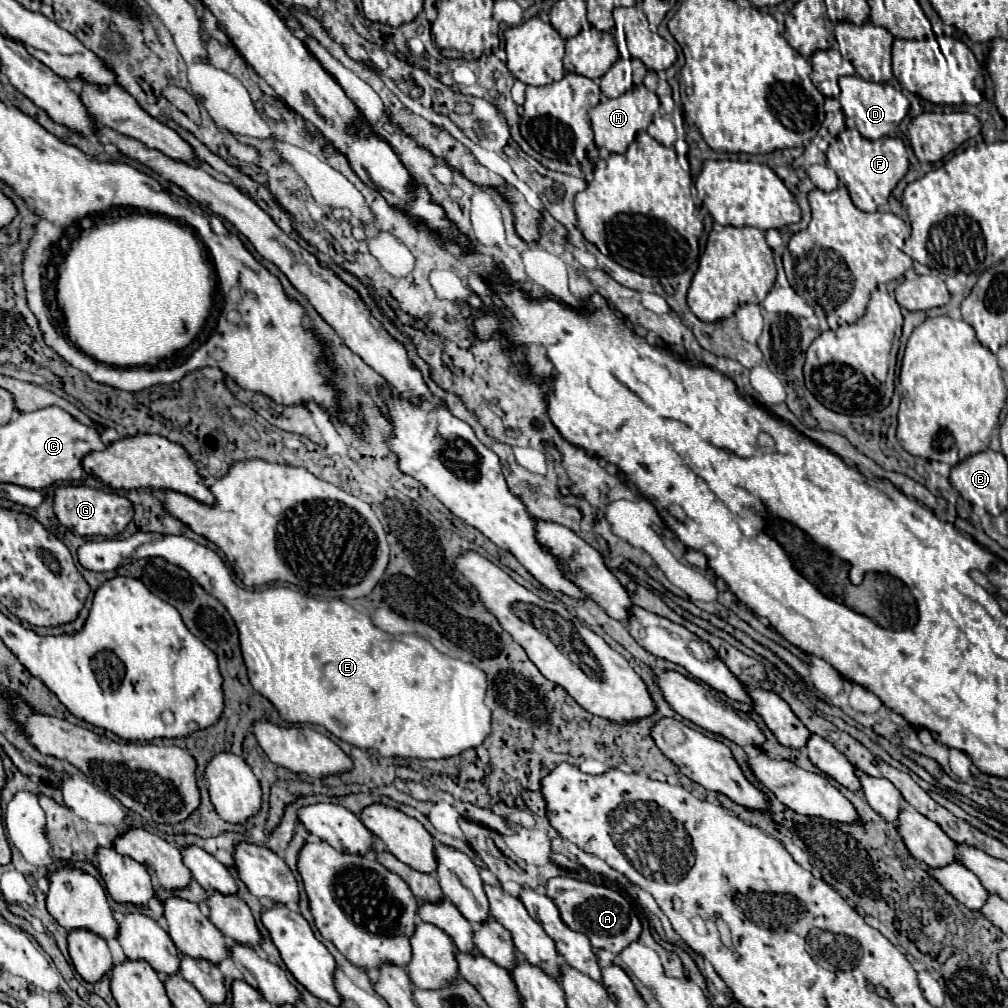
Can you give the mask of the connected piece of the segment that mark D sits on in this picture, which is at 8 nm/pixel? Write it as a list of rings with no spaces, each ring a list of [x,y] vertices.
[[[843,76],[839,78],[839,88],[841,88],[841,106],[845,116],[853,118],[857,130],[869,140],[887,136],[893,128],[899,126],[899,122],[909,112],[909,100],[905,98],[905,94],[895,90],[889,84],[867,82],[867,80],[861,80],[859,76]]]

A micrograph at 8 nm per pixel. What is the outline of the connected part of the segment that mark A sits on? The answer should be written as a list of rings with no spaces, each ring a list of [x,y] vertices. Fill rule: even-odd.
[[[557,876],[547,882],[547,896],[557,904],[563,922],[571,930],[585,934],[591,940],[593,948],[603,948],[611,950],[613,954],[619,954],[623,948],[635,942],[643,930],[631,904],[619,892],[609,890],[605,886],[595,886],[575,878]]]

